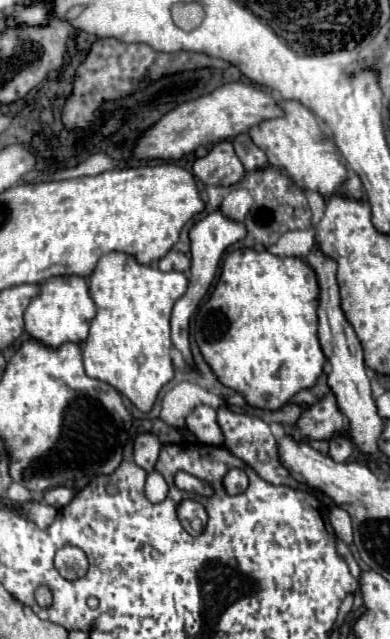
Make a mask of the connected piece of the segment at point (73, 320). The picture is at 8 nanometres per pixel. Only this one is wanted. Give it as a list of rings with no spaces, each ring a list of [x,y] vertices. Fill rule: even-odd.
[[[51,276],[41,282],[41,292],[31,300],[25,310],[25,330],[31,338],[47,346],[61,346],[65,342],[83,344],[89,334],[89,320],[97,314],[95,302],[89,296],[89,284],[81,276]]]

